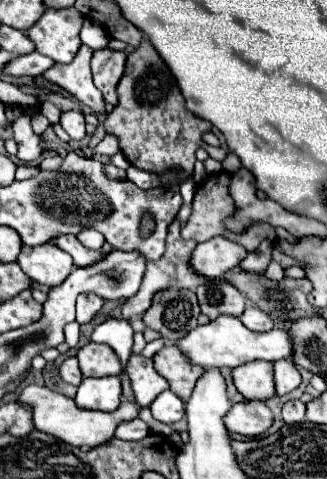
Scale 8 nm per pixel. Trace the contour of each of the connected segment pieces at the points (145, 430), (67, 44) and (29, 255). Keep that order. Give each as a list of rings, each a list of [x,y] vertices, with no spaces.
[[[130,420],[130,424],[120,424],[116,438],[120,440],[142,440],[150,434],[150,426],[144,420]]]
[[[46,8],[42,18],[28,30],[28,36],[36,44],[36,52],[66,64],[82,46],[78,36],[82,22],[84,18],[76,8]]]
[[[52,242],[34,248],[24,246],[20,250],[18,264],[36,284],[48,288],[62,284],[72,272],[72,258]]]

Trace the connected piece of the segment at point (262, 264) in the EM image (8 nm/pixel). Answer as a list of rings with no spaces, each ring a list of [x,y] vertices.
[[[262,242],[258,252],[252,252],[252,254],[246,256],[246,260],[242,260],[240,268],[244,272],[248,272],[248,274],[264,274],[268,264],[270,264],[270,260],[272,260],[270,254],[272,254],[272,244]]]

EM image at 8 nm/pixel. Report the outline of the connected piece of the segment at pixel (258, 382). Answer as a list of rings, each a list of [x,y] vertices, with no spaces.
[[[252,362],[244,364],[242,368],[232,370],[234,384],[238,392],[244,396],[244,400],[270,400],[276,396],[274,378],[272,378],[272,364],[266,362]]]

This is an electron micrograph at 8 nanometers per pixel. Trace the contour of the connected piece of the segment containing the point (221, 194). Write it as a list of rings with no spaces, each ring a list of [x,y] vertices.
[[[226,172],[208,176],[196,190],[192,214],[182,226],[184,238],[194,238],[196,242],[206,242],[214,236],[226,236],[222,220],[234,212],[234,202],[228,194],[230,176]]]

